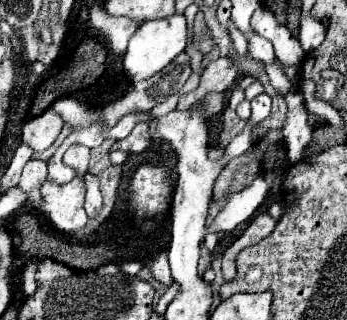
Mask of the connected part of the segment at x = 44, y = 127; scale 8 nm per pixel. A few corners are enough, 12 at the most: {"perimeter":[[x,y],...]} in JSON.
{"perimeter":[[53,108],[23,126],[21,142],[47,150],[63,128]]}

